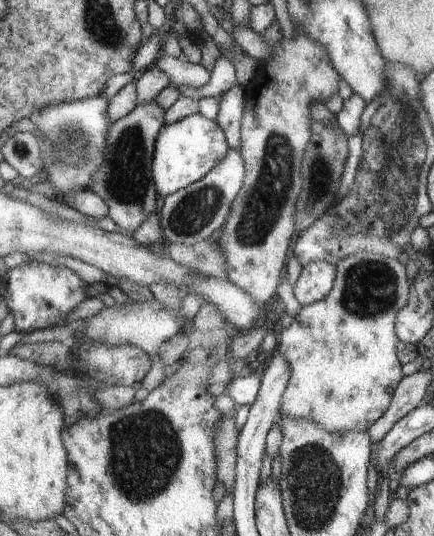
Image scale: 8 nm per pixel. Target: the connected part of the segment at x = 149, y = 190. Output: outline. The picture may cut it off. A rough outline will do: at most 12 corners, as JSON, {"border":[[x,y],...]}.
{"border":[[158,102],[114,122],[88,186],[126,234],[162,208]]}

